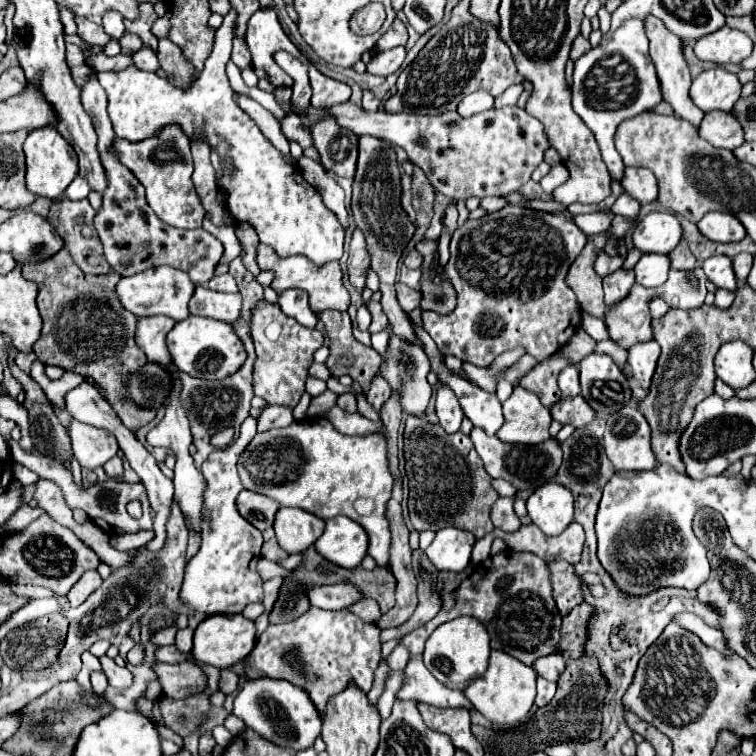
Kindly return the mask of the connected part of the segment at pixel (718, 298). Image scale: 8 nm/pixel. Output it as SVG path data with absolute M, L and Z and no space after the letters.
M717 289L715 291L715 305L721 307L721 309L727 309L735 299L735 293L727 291L727 289Z

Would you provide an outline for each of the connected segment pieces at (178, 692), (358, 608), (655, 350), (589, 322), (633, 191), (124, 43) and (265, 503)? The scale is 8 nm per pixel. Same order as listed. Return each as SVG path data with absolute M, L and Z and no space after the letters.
M157 661L153 665L153 671L157 673L163 695L171 699L185 699L187 695L195 691L203 691L205 687L203 671L193 661L183 661L175 665Z
M365 599L363 603L355 603L355 607L349 607L351 611L355 611L355 615L359 615L361 619L367 619L367 623L377 623L377 619L381 617L379 605L373 599Z
M639 343L635 347L631 347L629 351L629 369L635 381L639 381L639 385L643 387L643 391L649 391L651 385L651 377L655 373L655 365L659 359L659 345L653 343Z
M583 311L583 317L581 317L581 329L585 329L585 333L589 337L593 337L596 342L609 338L605 322L589 315L589 313L585 313L585 311Z
M627 167L621 185L641 205L643 203L653 203L657 199L657 195L659 195L655 175L651 171L647 171L647 169L641 169L641 167Z
M125 33L123 39L119 41L119 45L121 45L121 53L129 53L129 55L137 53L143 47L141 39L137 35L133 35L133 33Z
M243 489L237 497L237 509L251 525L255 525L259 531L265 531L267 527L273 525L273 517L279 505L265 495Z

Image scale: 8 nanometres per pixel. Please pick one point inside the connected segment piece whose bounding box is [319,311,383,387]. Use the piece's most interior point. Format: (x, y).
(348, 357)

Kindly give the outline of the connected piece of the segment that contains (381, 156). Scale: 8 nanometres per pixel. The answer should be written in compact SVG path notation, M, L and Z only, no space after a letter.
M361 135L359 137L359 161L357 161L357 173L353 181L353 219L355 225L365 233L367 239L367 249L371 253L371 269L379 275L381 281L381 307L385 315L389 317L389 323L393 325L393 335L401 337L403 341L411 345L423 347L423 343L417 339L411 319L405 315L405 311L399 307L397 297L395 297L395 277L397 277L397 263L403 255L403 249L407 247L409 239L413 237L413 223L409 221L409 215L403 209L401 215L401 165L397 161L397 153L391 147L391 143L371 137L371 135Z

